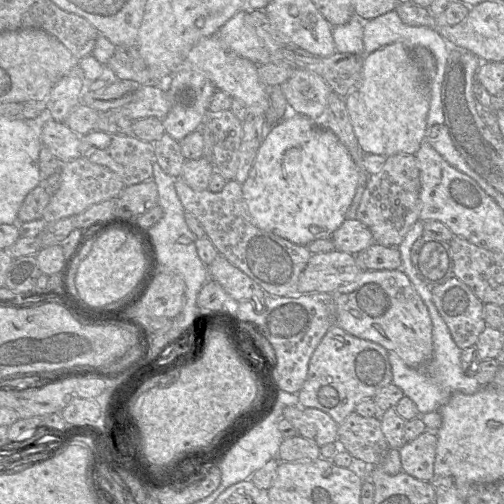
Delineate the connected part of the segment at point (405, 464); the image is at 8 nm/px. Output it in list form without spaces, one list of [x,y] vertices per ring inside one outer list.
[[[425,431],[400,449],[402,471],[408,475],[430,482],[434,476],[438,438],[435,432]]]

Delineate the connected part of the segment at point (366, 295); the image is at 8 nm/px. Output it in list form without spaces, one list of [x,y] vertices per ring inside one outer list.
[[[401,269],[363,271],[351,283],[340,287],[332,294],[336,306],[336,324],[349,334],[378,343],[389,352],[395,352],[412,368],[421,368],[432,358],[433,324],[429,310]]]

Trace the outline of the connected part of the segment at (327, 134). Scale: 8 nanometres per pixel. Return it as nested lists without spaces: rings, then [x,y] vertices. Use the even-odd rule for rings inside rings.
[[[290,113],[276,125],[272,126],[266,133],[256,155],[256,159],[250,169],[248,178],[242,184],[242,194],[247,206],[247,211],[252,218],[253,223],[258,228],[271,232],[294,244],[307,246],[312,241],[330,238],[346,220],[346,213],[354,198],[359,179],[359,169],[352,159],[348,149],[340,142],[338,137],[331,130],[327,129],[321,121],[314,121],[304,115]]]

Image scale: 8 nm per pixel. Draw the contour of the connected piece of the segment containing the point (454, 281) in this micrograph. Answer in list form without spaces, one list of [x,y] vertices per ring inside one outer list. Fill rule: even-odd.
[[[453,276],[432,289],[432,299],[456,345],[462,350],[475,346],[487,324],[484,318],[484,304],[470,288]]]

